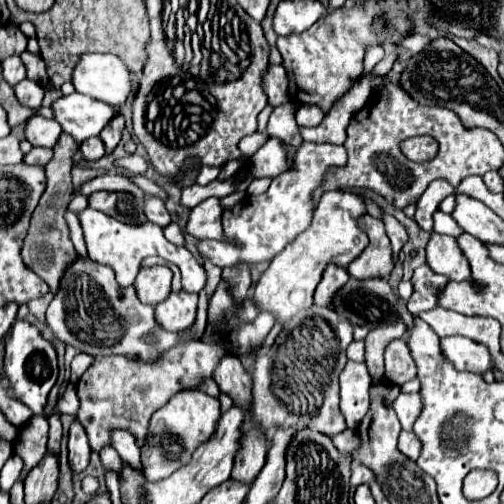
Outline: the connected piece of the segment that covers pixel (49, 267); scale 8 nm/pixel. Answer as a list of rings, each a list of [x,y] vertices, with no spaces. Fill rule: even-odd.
[[[62,133],[60,141],[54,147],[54,157],[52,161],[46,165],[46,191],[32,215],[32,223],[30,223],[30,231],[24,239],[24,249],[22,249],[22,257],[24,263],[42,279],[46,279],[46,283],[50,285],[52,293],[58,291],[58,283],[60,277],[64,273],[64,269],[74,261],[76,251],[74,245],[70,243],[70,229],[66,227],[66,219],[64,213],[68,209],[68,203],[72,199],[72,179],[70,179],[70,169],[72,169],[72,157],[78,151],[78,143],[74,143],[74,139],[70,139],[70,135]]]

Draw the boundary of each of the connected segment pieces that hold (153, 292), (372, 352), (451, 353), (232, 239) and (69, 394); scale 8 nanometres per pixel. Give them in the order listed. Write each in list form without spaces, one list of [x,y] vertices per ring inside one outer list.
[[[142,267],[136,277],[138,299],[148,305],[158,305],[170,295],[172,271],[168,267]]]
[[[394,323],[388,327],[372,329],[366,335],[366,365],[372,377],[382,377],[384,375],[384,349],[388,347],[390,341],[400,339],[406,329],[402,329],[402,323]]]
[[[444,337],[440,345],[444,355],[454,363],[454,367],[462,371],[472,371],[482,375],[486,371],[496,369],[488,347],[482,343],[474,343],[472,339],[466,337]]]
[[[304,141],[294,155],[294,163],[288,171],[272,179],[272,185],[262,195],[246,195],[238,205],[226,209],[222,215],[224,235],[228,241],[198,241],[198,251],[202,257],[210,259],[218,267],[230,267],[240,261],[258,263],[278,255],[288,243],[294,241],[298,233],[308,229],[312,223],[312,211],[322,195],[322,183],[330,169],[346,165],[346,149],[342,145],[330,143],[310,143]]]
[[[68,383],[66,391],[62,393],[62,397],[58,397],[56,407],[52,409],[52,413],[46,415],[46,419],[48,419],[50,415],[54,415],[54,413],[60,413],[60,415],[64,415],[64,413],[68,413],[68,415],[76,415],[78,407],[80,407],[80,401],[78,401],[78,395],[76,395],[76,387],[74,387],[72,383]]]

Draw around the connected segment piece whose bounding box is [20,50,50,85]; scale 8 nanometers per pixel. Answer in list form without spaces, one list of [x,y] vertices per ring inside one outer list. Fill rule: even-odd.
[[[25,51],[20,55],[22,57],[22,61],[24,61],[24,65],[26,65],[26,77],[30,77],[30,79],[34,79],[36,83],[42,83],[42,85],[48,85],[48,73],[46,73],[46,65],[44,65],[44,61],[38,57],[38,55],[32,55],[29,51]]]

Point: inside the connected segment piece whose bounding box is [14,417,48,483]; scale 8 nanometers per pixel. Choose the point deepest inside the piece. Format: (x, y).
(31, 444)

